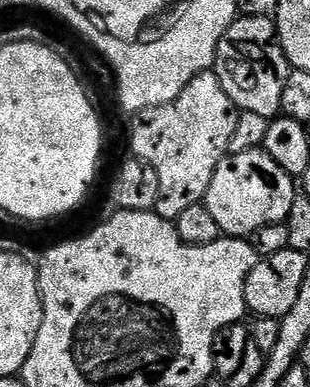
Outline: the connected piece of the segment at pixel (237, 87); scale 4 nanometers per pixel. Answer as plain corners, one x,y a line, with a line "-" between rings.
236,16
217,47
213,72
217,79
221,79
221,87
225,87
236,109
254,111
256,115
265,115
268,119
280,116
281,95
285,95
289,66
279,42
279,31
270,16

